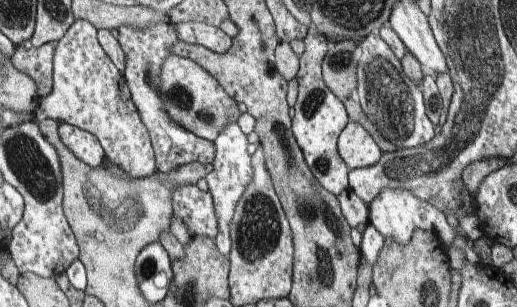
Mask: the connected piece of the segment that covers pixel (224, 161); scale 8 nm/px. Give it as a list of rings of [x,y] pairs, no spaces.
[[[230,123],[226,126],[213,143],[216,145],[216,157],[212,163],[213,171],[204,178],[208,183],[208,192],[212,195],[213,203],[216,204],[218,231],[215,236],[215,243],[219,252],[227,256],[232,249],[230,226],[232,225],[234,212],[245,190],[248,189],[249,184],[253,183],[254,167],[252,155],[247,151],[247,137],[245,137],[245,133],[241,133],[237,123]]]

